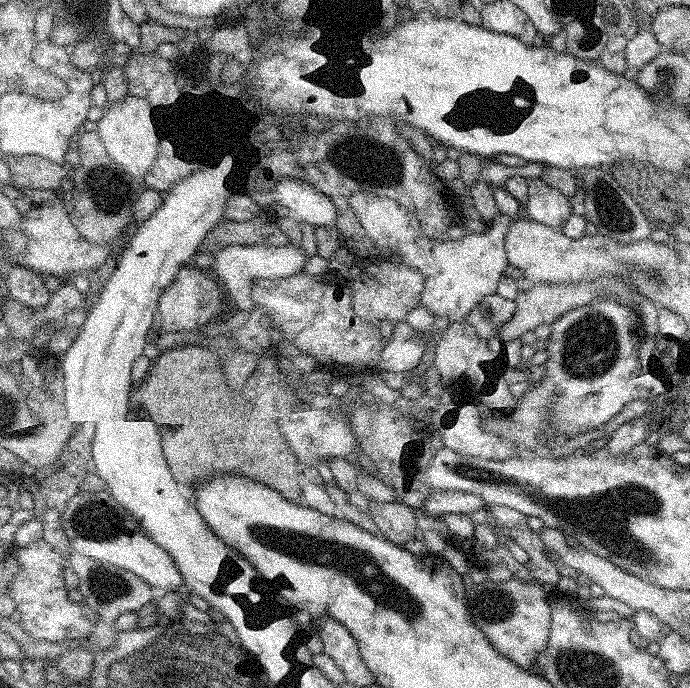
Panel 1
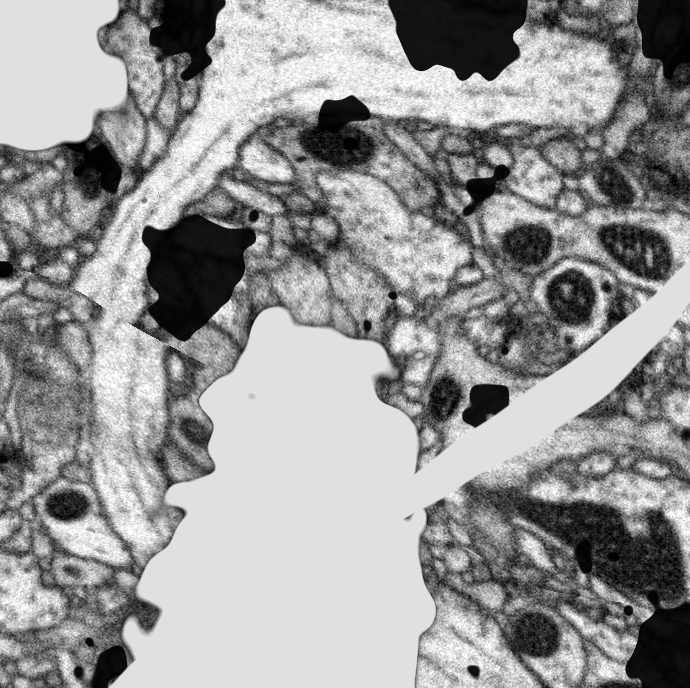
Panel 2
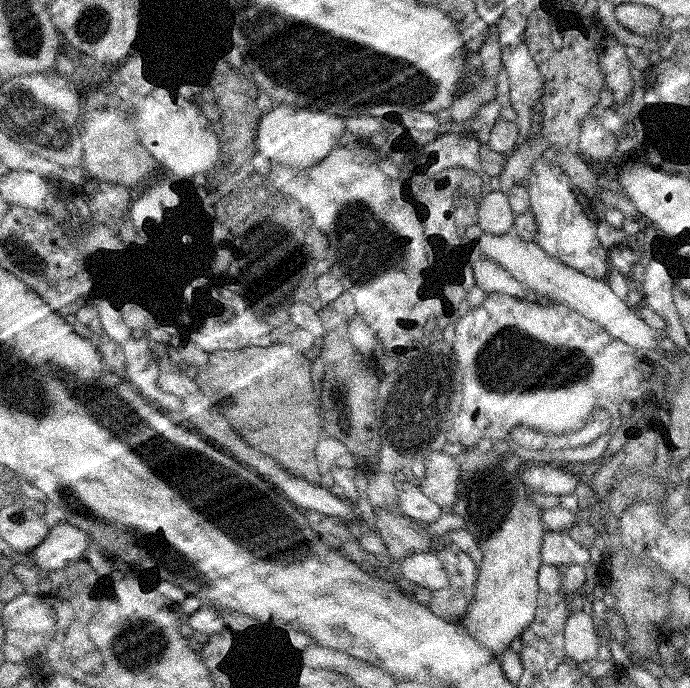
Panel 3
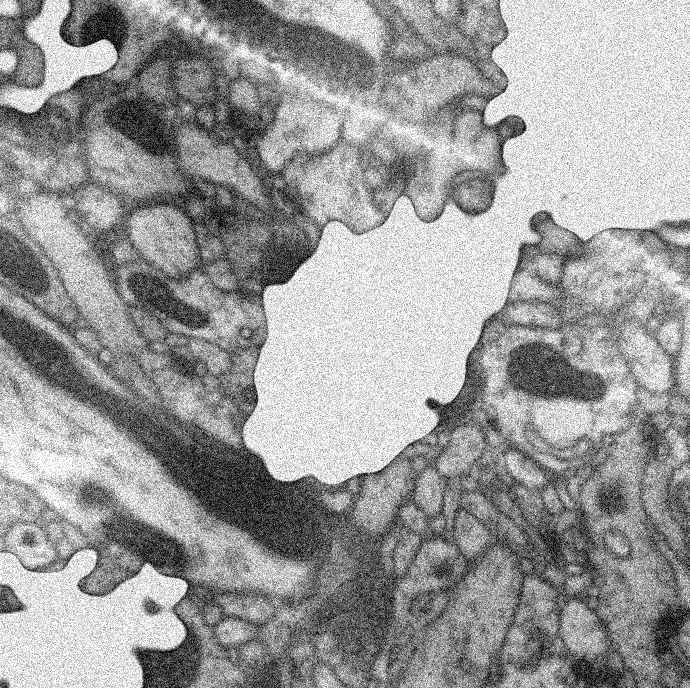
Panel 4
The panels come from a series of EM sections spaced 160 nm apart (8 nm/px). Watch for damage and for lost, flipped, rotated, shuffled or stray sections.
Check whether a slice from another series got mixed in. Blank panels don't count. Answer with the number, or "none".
none

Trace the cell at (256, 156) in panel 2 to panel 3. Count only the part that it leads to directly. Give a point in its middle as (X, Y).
(305, 137)

